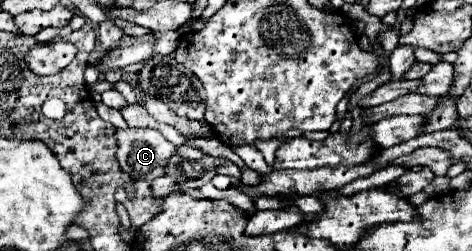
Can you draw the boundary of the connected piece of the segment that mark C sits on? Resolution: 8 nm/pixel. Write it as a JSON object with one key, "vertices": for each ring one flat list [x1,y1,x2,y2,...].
{"vertices":[[150,128,116,130,116,142,120,168,136,180,152,182,154,178,164,176,170,156,176,154,176,146,158,130]]}

